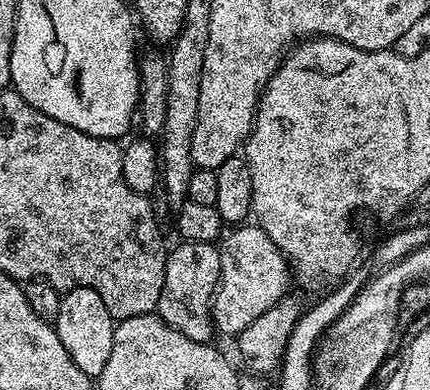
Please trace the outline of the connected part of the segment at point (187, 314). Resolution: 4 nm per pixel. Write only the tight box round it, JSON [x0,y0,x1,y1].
[156,241,220,344]

